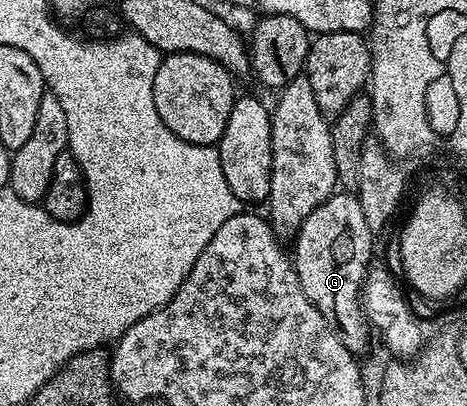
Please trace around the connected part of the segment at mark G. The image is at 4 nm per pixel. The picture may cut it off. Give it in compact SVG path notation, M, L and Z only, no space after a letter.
M337 191L326 198L318 208L310 211L310 215L306 215L300 228L296 230L294 238L296 274L306 299L310 299L314 307L318 307L318 311L326 319L327 324L332 321L361 321L364 317L360 302L360 288L370 262L373 260L371 257L372 247L374 247L373 239L368 236L369 230L366 215L362 215L360 198L348 191Z

